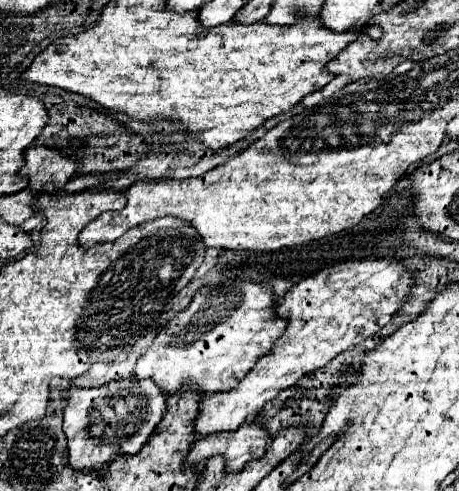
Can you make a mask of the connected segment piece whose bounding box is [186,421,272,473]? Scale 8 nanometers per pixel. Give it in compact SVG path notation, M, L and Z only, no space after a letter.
M246 421L234 433L218 433L198 439L186 459L186 465L200 463L212 455L226 457L226 473L242 471L248 461L260 459L270 445L270 435L266 425L256 421Z

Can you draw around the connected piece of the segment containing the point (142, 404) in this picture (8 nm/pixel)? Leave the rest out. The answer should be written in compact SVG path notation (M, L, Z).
M130 377L90 389L70 387L68 393L64 433L68 437L68 461L74 469L100 469L104 461L108 465L122 453L126 439L130 439L130 455L138 453L166 411L166 393L150 379L138 381Z

